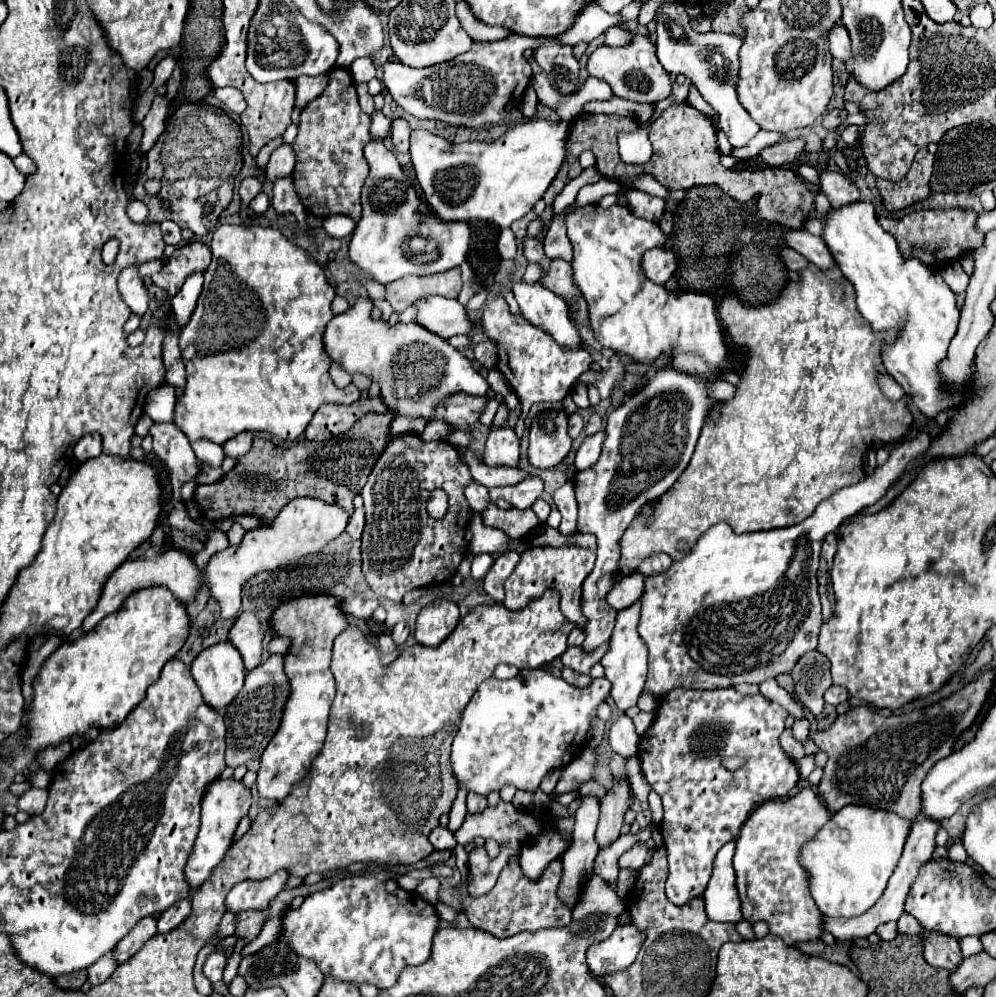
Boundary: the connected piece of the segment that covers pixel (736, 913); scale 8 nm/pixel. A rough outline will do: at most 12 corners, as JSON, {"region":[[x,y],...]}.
{"region":[[734,842],[720,848],[704,892],[714,922],[740,922]]}

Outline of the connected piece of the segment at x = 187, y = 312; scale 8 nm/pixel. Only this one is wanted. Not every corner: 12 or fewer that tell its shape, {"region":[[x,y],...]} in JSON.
{"region":[[192,274],[172,298],[178,328],[190,320],[200,292],[202,274]]}

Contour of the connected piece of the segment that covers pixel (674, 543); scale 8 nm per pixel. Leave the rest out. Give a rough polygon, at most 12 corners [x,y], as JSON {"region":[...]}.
{"region":[[854,286],[726,294],[736,394],[620,576],[716,522],[800,524],[914,422]]}

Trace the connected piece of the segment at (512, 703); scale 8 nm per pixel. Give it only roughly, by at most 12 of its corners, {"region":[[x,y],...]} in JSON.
{"region":[[488,678],[452,742],[460,786],[534,792],[582,750],[606,678]]}

